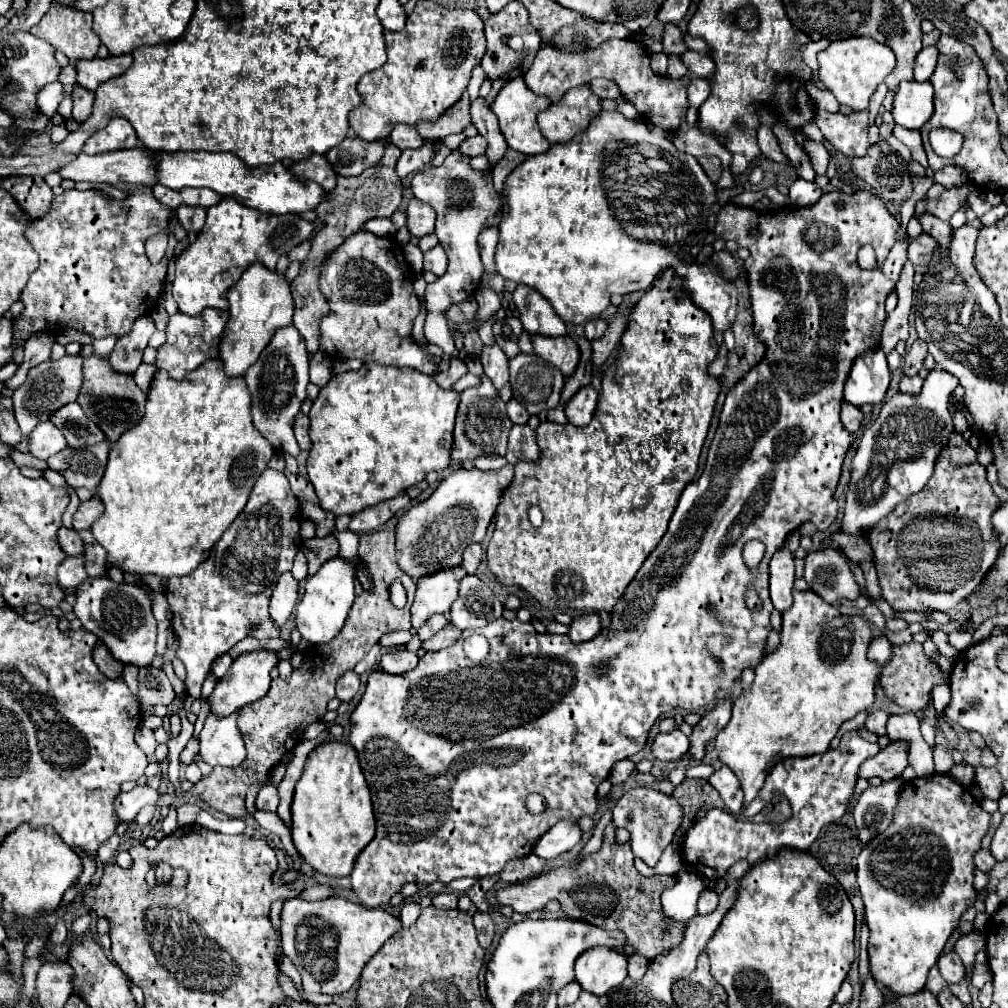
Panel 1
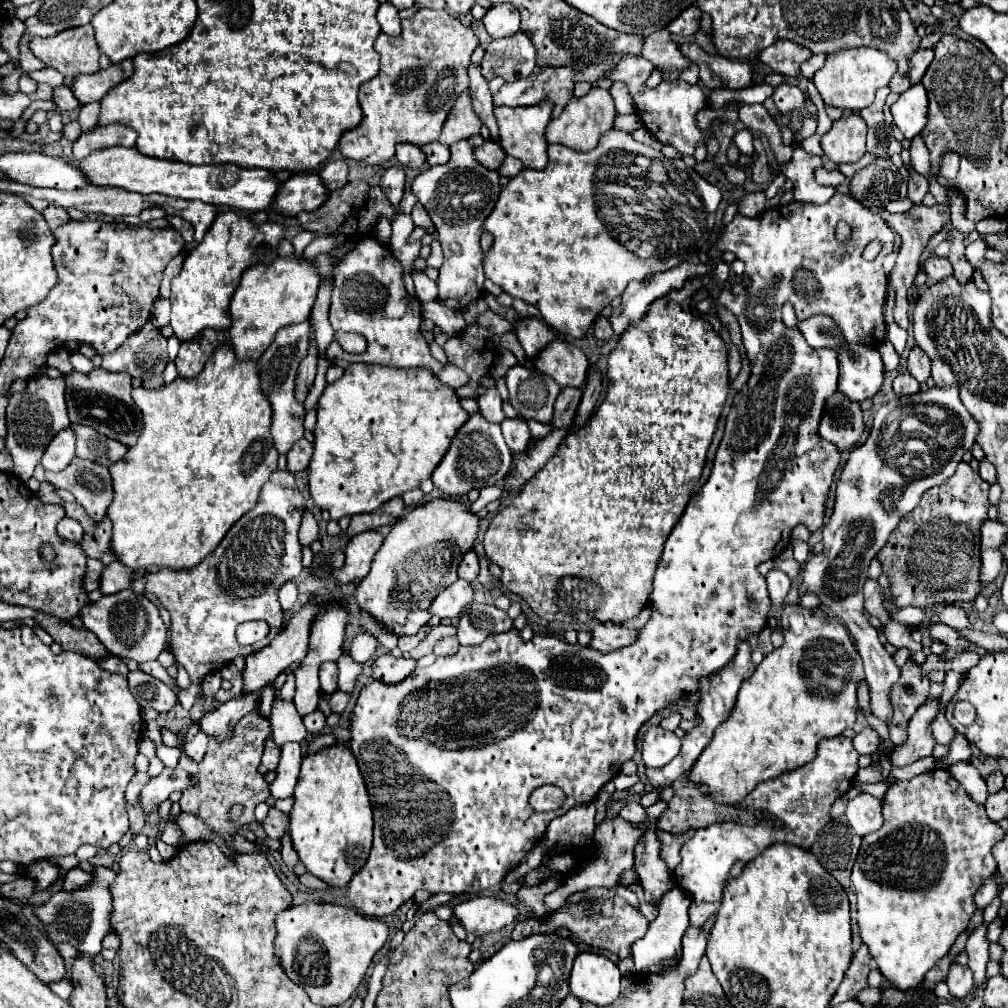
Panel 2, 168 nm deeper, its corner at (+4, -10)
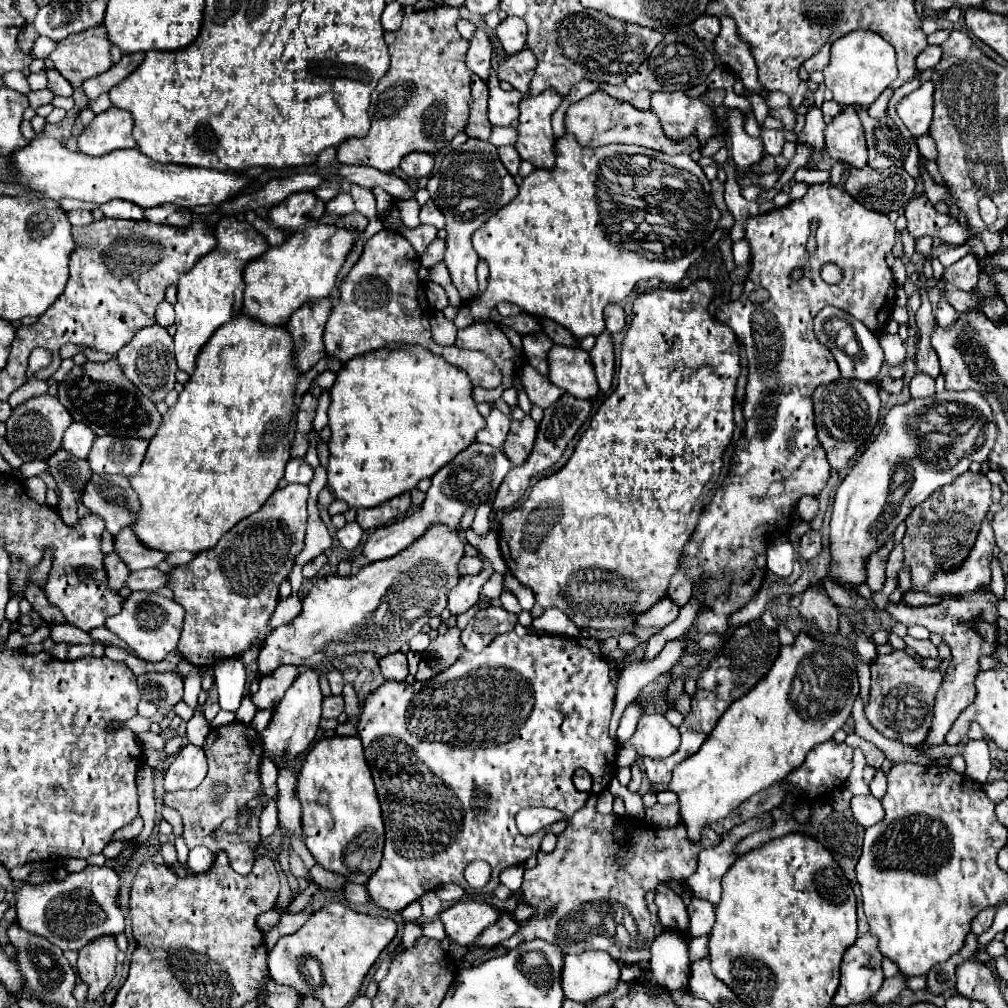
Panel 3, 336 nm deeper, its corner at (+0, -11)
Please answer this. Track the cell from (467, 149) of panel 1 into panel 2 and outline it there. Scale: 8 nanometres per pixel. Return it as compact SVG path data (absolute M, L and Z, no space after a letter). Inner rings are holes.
M488 140L484 142L480 148L474 150L474 158L488 170L496 170L500 166L500 162L504 160L504 150L500 148L500 144Z

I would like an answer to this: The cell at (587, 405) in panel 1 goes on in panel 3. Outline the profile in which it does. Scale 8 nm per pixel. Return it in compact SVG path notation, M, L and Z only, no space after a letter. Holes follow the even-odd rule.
M604 331L602 335L598 335L594 349L590 351L594 369L596 369L596 379L600 387L608 387L612 385L612 377L614 377L614 345L612 345L612 335L610 331Z

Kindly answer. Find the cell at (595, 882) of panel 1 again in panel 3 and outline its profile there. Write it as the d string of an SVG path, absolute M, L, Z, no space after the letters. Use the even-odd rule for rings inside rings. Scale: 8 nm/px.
M458 901L440 913L446 937L456 945L472 945L474 939L498 919L498 911L484 901Z

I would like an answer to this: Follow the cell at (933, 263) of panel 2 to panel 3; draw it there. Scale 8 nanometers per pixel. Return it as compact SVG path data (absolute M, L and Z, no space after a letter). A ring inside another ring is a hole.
M972 253L964 255L960 261L944 269L944 279L952 283L956 289L962 289L962 291L974 289L978 281L978 259Z

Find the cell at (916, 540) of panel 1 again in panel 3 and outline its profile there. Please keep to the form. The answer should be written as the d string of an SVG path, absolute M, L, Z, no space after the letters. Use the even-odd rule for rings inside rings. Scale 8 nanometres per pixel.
M966 471L948 487L934 491L924 503L920 503L920 507L914 507L912 515L906 519L906 535L902 541L904 567L912 571L912 591L924 591L936 569L948 569L966 559L980 531L980 523L986 519L988 507L992 503L1000 503L1000 497L1000 487L992 485L984 473Z

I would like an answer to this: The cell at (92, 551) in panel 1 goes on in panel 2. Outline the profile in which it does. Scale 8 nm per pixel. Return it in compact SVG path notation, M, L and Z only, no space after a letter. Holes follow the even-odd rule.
M114 560L112 564L104 566L104 570L102 570L100 592L108 596L108 594L116 594L116 592L128 588L132 582L130 576L132 576L132 570L128 566L124 566L122 562Z

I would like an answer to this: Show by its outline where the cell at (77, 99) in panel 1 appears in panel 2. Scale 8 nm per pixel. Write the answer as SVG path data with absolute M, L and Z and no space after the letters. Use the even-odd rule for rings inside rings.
M60 86L60 88L54 90L54 102L64 112L72 112L72 110L80 108L80 102L76 100L76 96L72 94L72 90L68 86Z

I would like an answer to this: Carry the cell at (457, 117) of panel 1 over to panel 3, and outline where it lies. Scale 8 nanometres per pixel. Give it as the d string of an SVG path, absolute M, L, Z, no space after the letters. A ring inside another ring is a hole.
M472 75L472 99L470 99L470 119L466 125L466 135L486 141L492 133L492 125L488 121L488 85Z

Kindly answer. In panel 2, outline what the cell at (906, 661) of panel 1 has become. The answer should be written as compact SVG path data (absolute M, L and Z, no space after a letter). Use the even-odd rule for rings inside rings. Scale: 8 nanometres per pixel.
M908 660L902 666L902 674L898 682L890 690L892 708L894 708L890 738L896 746L900 746L906 740L908 720L928 700L928 688L930 688L930 682L922 674L922 668L916 662Z

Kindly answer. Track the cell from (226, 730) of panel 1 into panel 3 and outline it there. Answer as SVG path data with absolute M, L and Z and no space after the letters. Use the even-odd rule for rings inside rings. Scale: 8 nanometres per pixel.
M278 667L272 675L264 675L260 681L258 693L252 695L258 709L274 709L276 703L284 697L284 691L294 683L298 667Z

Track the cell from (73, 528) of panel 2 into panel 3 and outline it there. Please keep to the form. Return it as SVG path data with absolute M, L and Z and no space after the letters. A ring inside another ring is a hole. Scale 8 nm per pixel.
M62 447L56 451L56 455L52 455L52 459L46 459L46 463L60 493L56 509L66 525L76 525L80 495L88 485L88 479L92 477L90 463L86 459L76 459L74 455L68 455L68 451L64 451Z

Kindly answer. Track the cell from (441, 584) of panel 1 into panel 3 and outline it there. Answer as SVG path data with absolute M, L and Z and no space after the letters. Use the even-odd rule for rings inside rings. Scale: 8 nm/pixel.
M488 559L482 561L482 563L484 563L484 571L480 571L478 575L462 575L462 579L458 581L458 585L448 595L448 611L452 615L460 615L460 613L468 611L470 607L474 607L480 601L480 597L478 597L480 587L494 573L492 563Z

